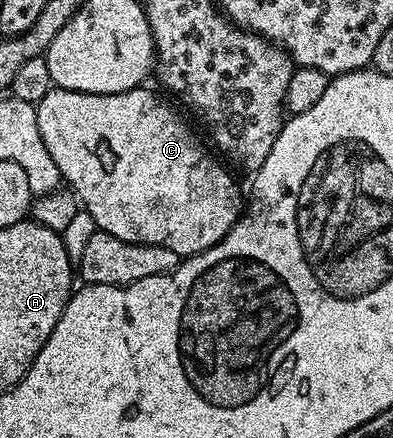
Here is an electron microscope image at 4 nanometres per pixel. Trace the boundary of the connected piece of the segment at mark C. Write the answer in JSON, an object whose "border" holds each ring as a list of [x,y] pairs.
{"border":[[[147,86],[130,88],[128,92],[117,94],[85,94],[52,87],[51,92],[45,94],[45,98],[41,98],[41,102],[35,105],[35,113],[37,114],[37,130],[41,130],[41,142],[45,142],[45,150],[49,150],[49,158],[57,162],[57,170],[65,184],[72,189],[67,188],[77,197],[78,203],[92,215],[98,231],[108,232],[113,238],[123,239],[127,243],[165,247],[173,250],[173,254],[186,258],[196,256],[197,253],[209,250],[214,244],[221,242],[221,238],[229,234],[229,230],[239,221],[244,211],[245,196],[244,193],[243,196],[239,193],[238,182],[218,164],[220,161],[214,155],[207,156],[206,150],[199,145],[198,138],[187,129],[186,122],[157,93],[150,92]]]}

